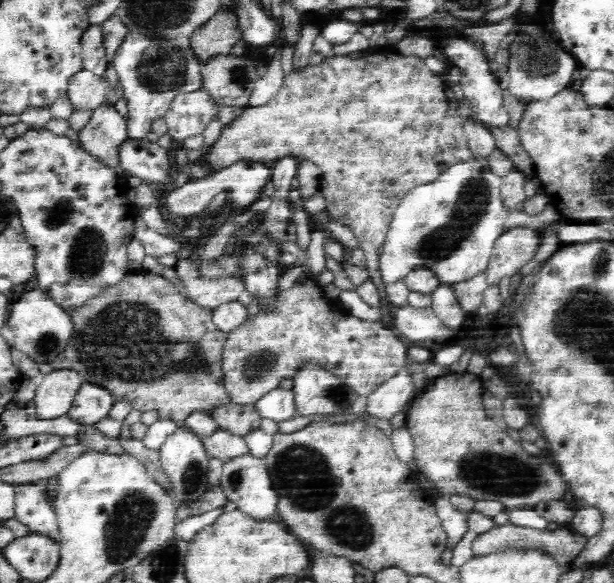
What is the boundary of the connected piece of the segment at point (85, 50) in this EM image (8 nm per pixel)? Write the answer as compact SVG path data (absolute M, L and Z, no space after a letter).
M90 25L82 35L82 70L102 78L107 68L102 26Z

